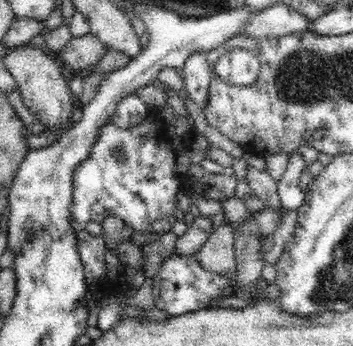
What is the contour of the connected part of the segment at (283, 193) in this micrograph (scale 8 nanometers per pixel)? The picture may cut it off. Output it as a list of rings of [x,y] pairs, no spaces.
[[[295,151],[290,153],[289,163],[278,181],[278,194],[285,209],[296,210],[304,202],[305,197],[305,192],[299,185],[299,177],[309,164],[301,153]]]

